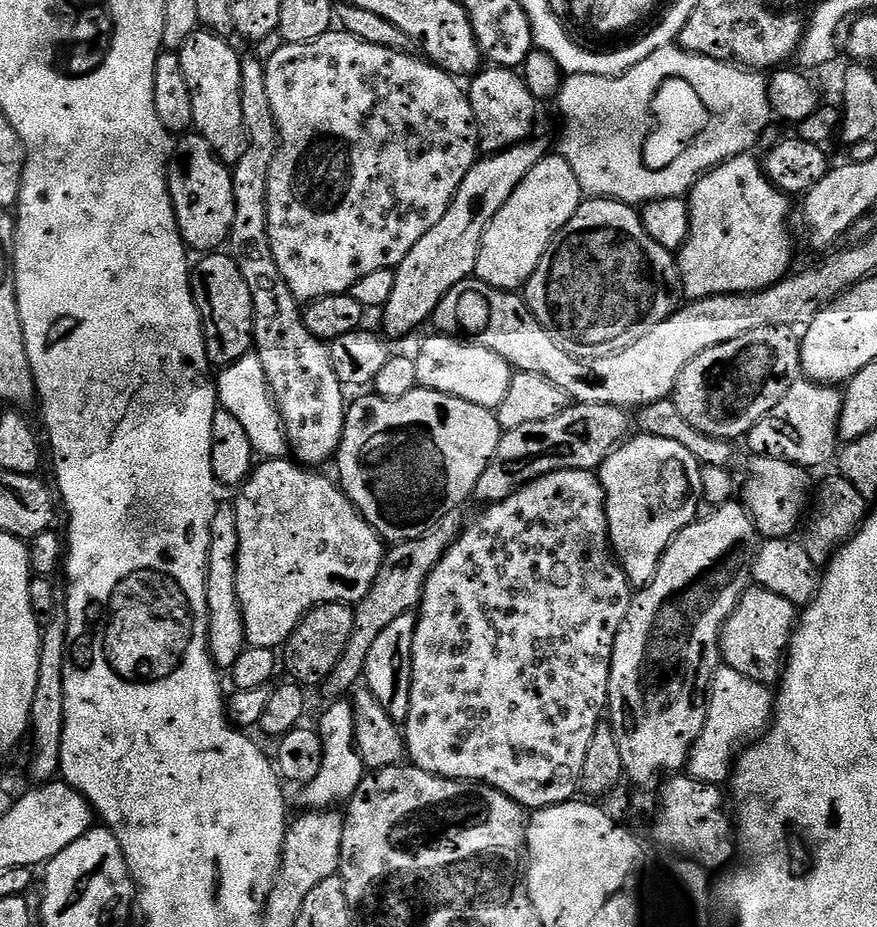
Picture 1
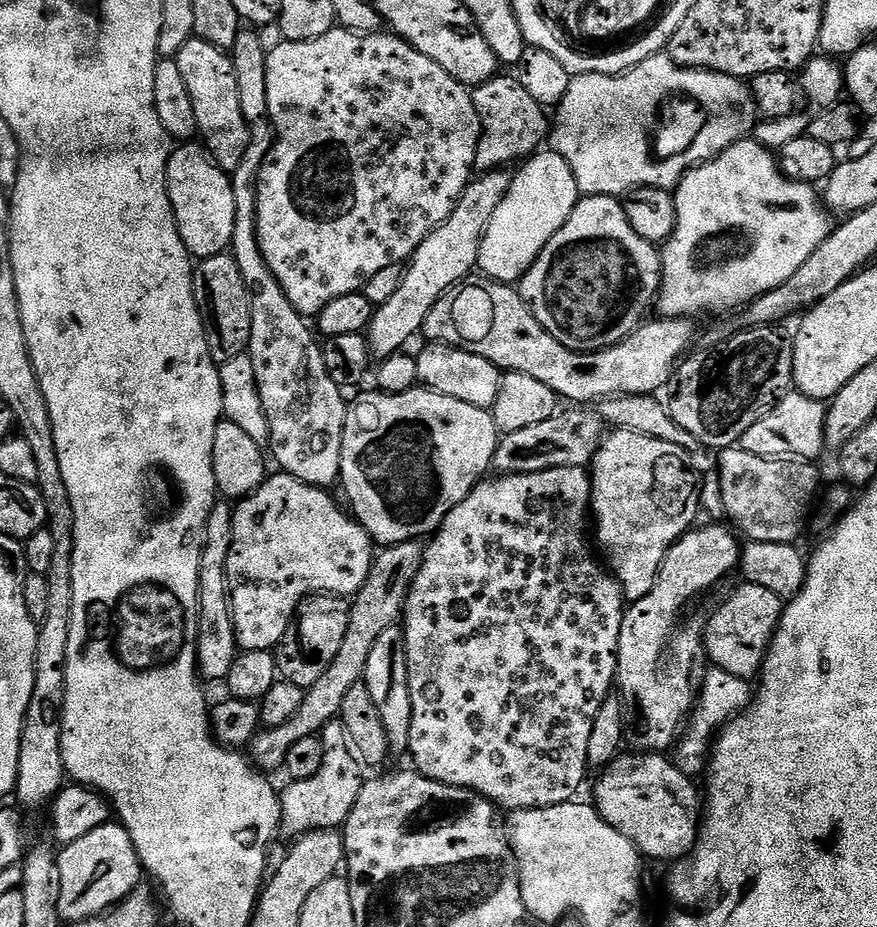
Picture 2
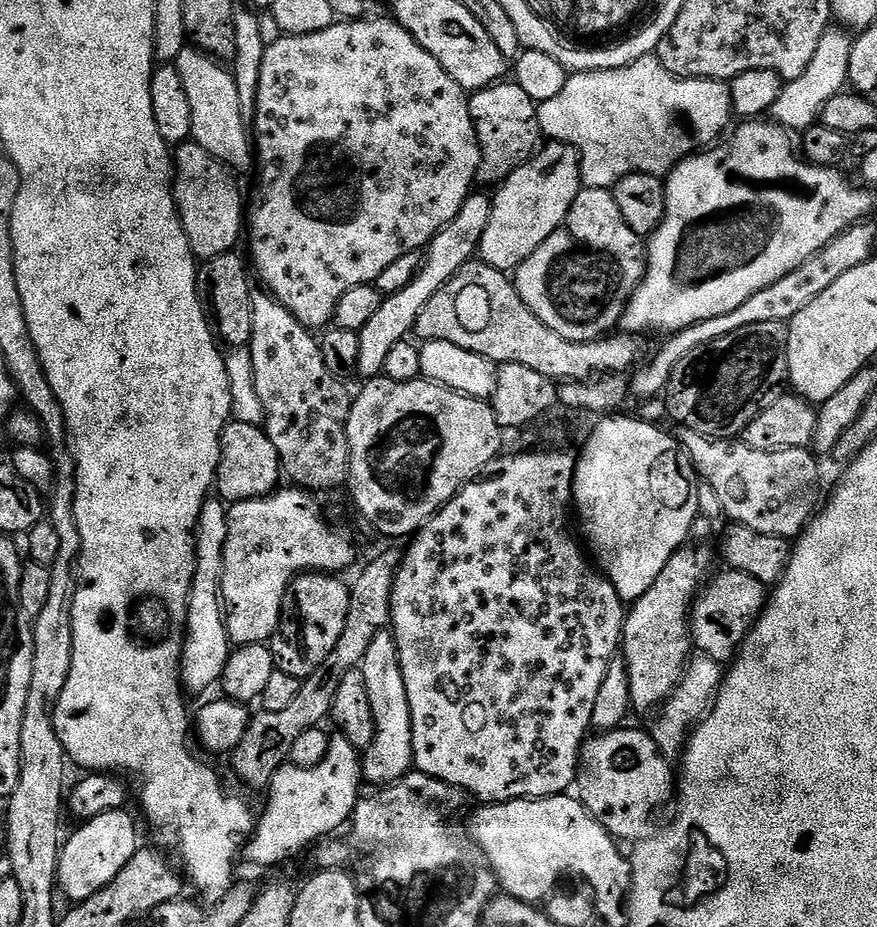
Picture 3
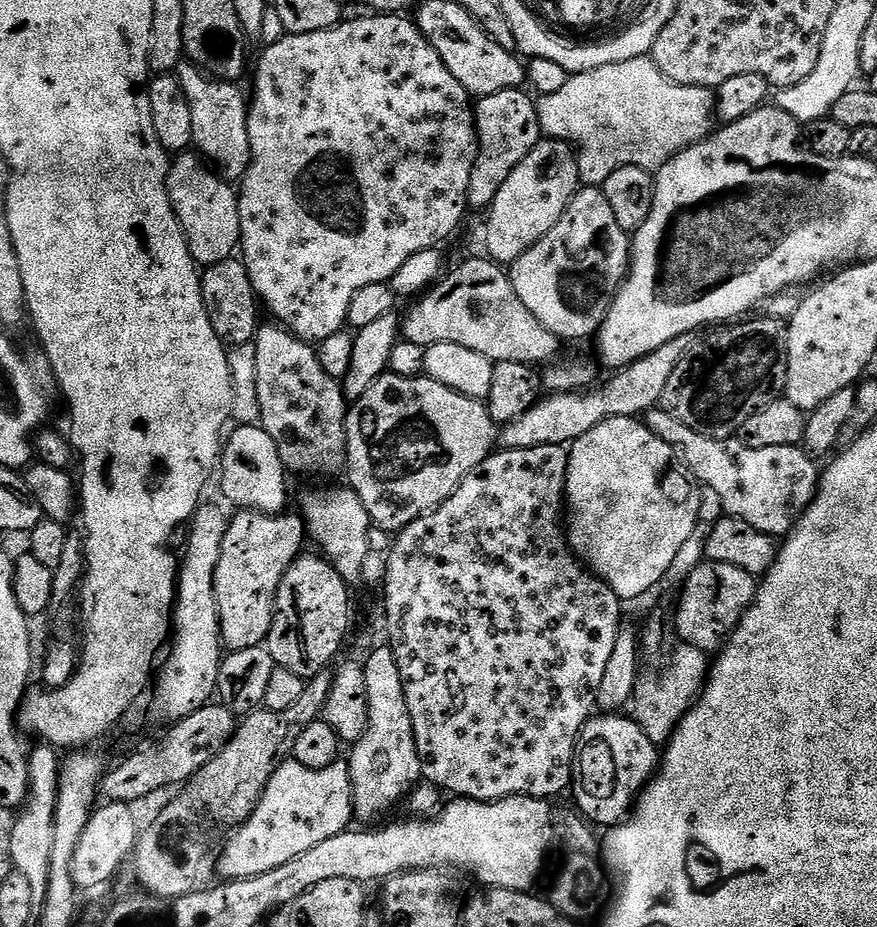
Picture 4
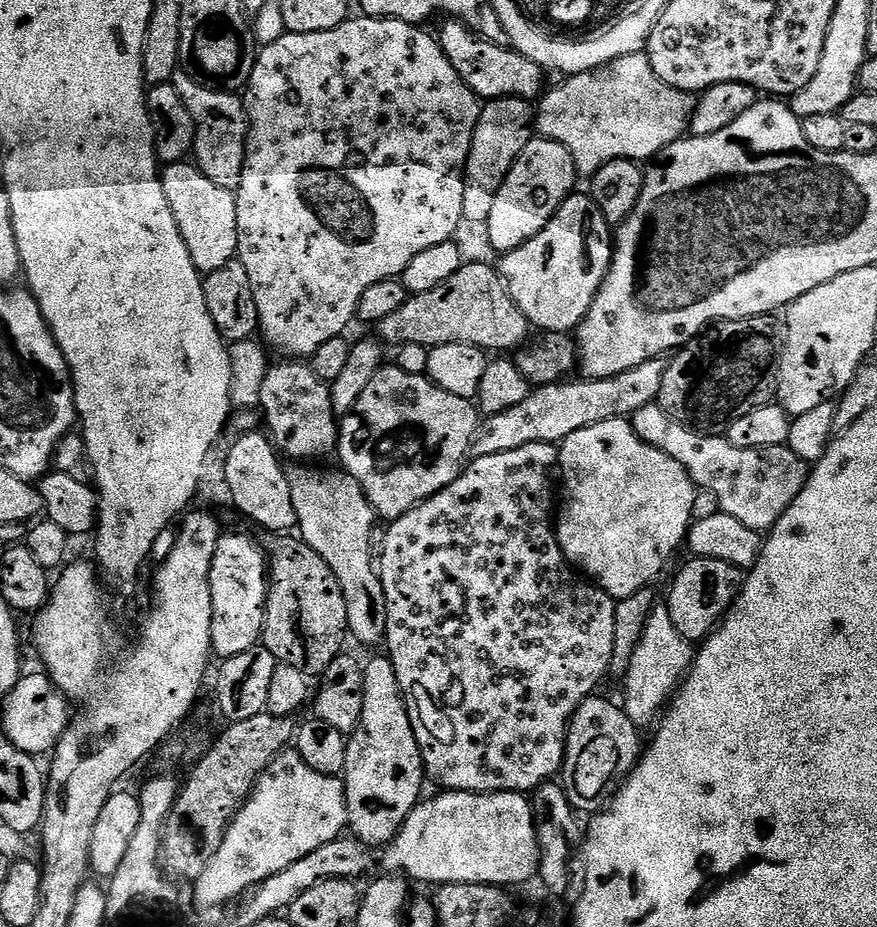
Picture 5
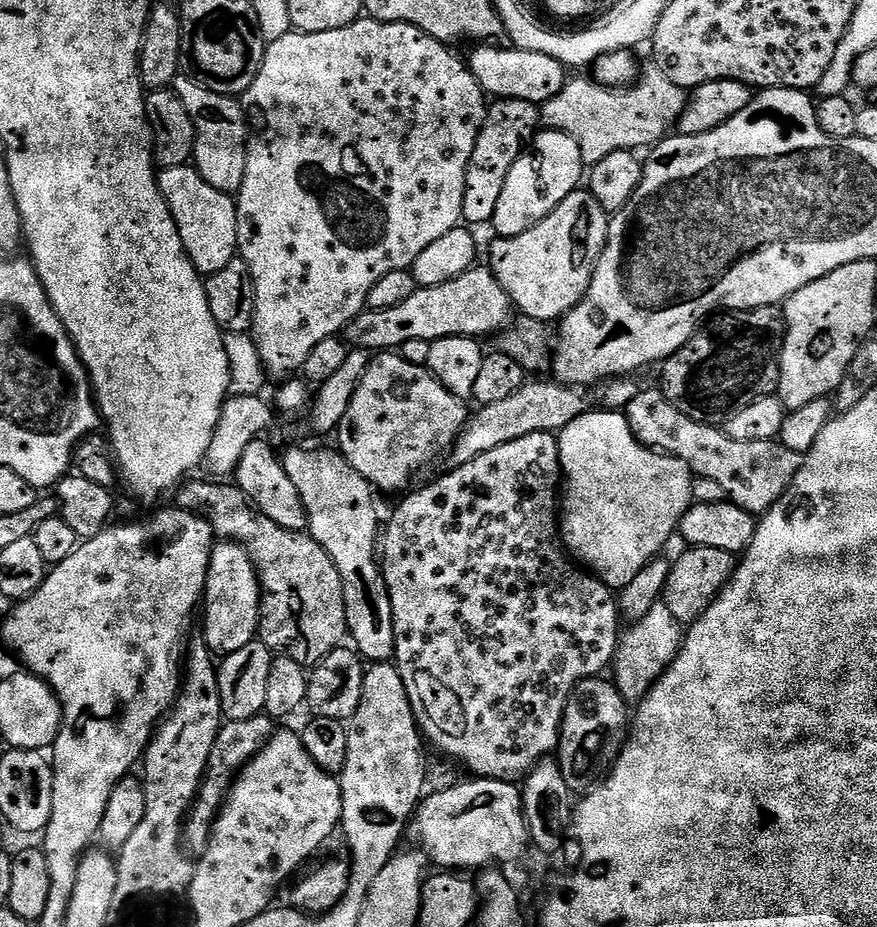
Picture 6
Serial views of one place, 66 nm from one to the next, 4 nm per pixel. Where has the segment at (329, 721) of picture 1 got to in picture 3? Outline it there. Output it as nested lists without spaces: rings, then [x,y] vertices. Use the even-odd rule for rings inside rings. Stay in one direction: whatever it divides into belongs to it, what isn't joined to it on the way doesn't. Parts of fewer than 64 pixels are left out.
[[[339,734],[331,737],[326,758],[318,766],[299,768],[290,762],[285,764],[266,789],[268,805],[264,813],[259,813],[256,830],[246,845],[246,856],[248,852],[260,868],[272,868],[298,855],[303,848],[311,849],[317,842],[339,833],[336,831],[352,819],[352,811],[362,795],[360,784],[361,753]]]

